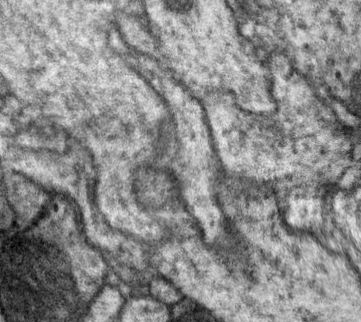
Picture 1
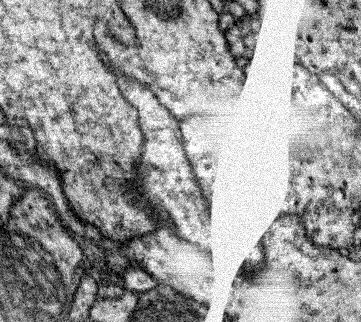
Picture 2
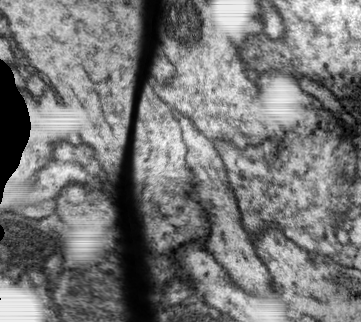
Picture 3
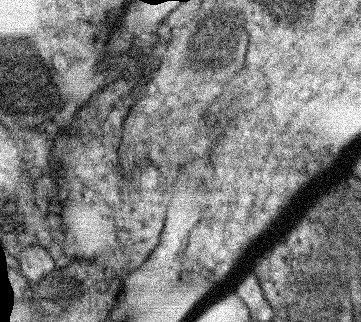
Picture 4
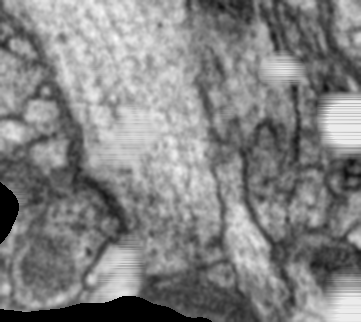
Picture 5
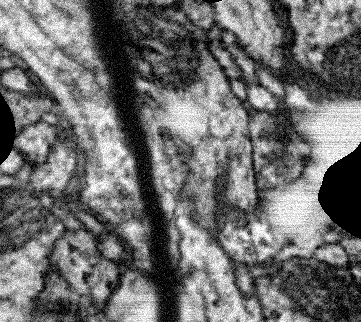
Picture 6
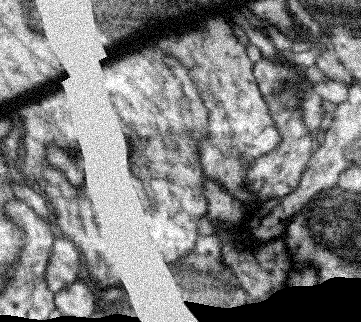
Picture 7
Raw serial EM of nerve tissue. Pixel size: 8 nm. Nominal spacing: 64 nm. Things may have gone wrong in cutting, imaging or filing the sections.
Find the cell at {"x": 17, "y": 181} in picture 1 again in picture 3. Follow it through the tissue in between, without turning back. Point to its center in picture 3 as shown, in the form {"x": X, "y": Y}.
{"x": 90, "y": 216}

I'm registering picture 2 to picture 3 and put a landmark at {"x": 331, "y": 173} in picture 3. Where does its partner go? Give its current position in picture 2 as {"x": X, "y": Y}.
{"x": 351, "y": 165}

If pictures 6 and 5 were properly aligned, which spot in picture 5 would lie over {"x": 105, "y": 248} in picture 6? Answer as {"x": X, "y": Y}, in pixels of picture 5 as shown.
{"x": 95, "y": 218}

